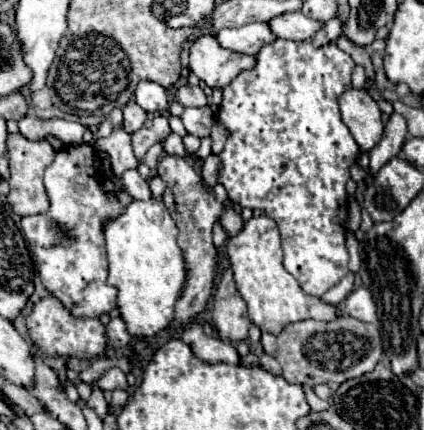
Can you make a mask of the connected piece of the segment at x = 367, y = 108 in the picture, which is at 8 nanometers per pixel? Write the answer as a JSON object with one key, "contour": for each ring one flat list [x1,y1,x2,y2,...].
{"contour":[[350,88,340,98,342,120,354,136,362,152,370,152,382,138,384,124,380,120,380,108,366,90]]}

